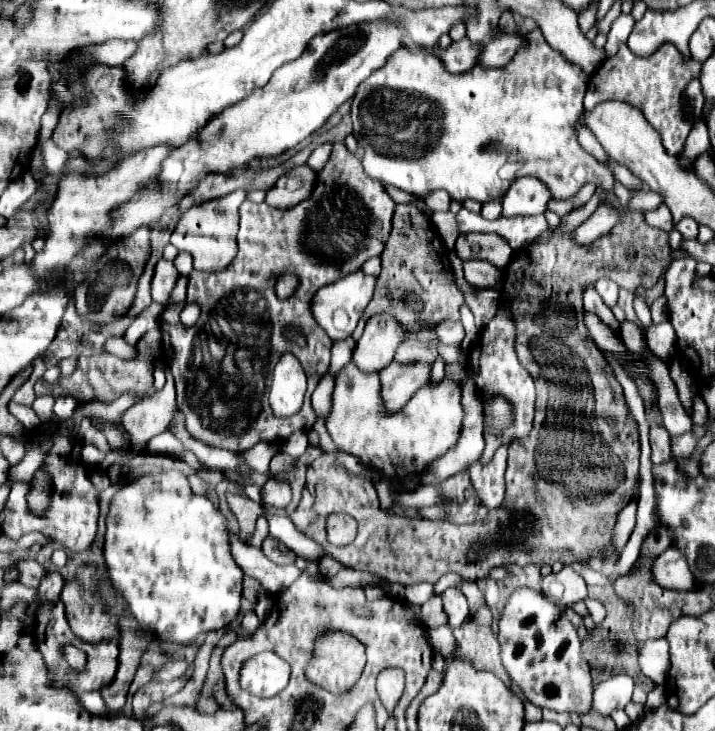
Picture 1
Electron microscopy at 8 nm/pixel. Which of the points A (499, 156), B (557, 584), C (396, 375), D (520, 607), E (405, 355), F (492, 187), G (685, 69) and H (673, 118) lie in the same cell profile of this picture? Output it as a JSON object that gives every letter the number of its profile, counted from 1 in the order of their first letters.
{"A":1,"B":2,"C":3,"D":4,"E":5,"F":1,"G":6,"H":6}

